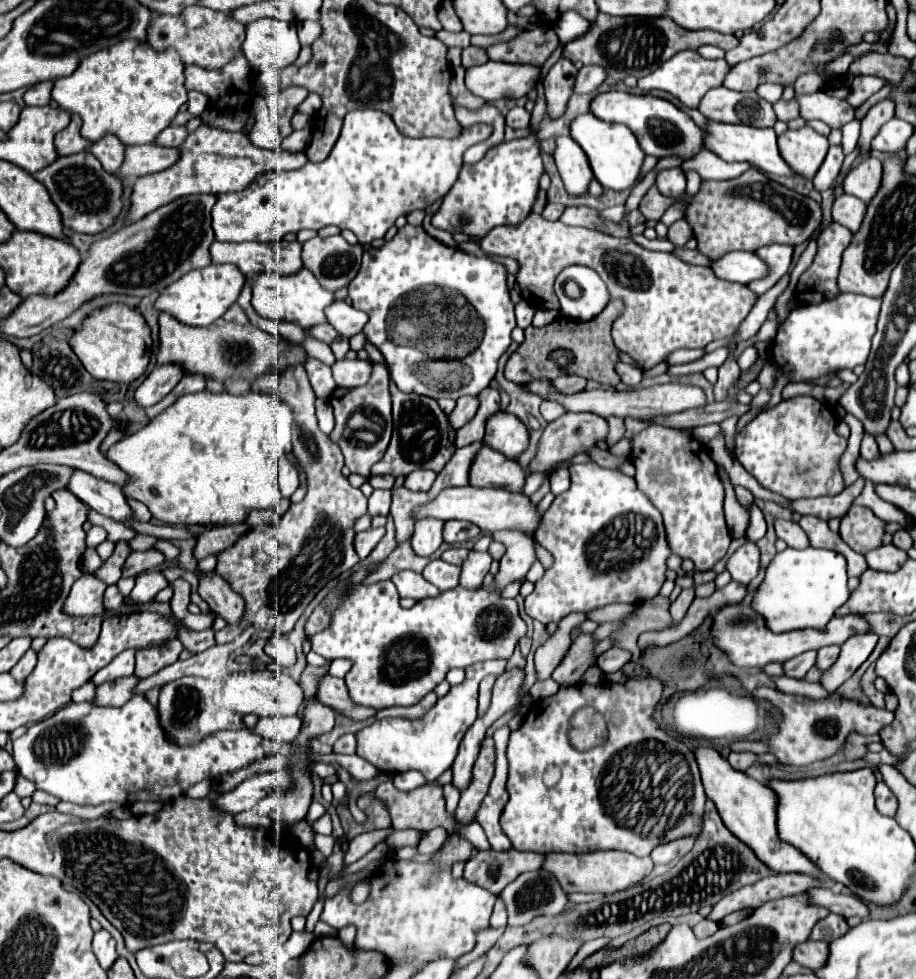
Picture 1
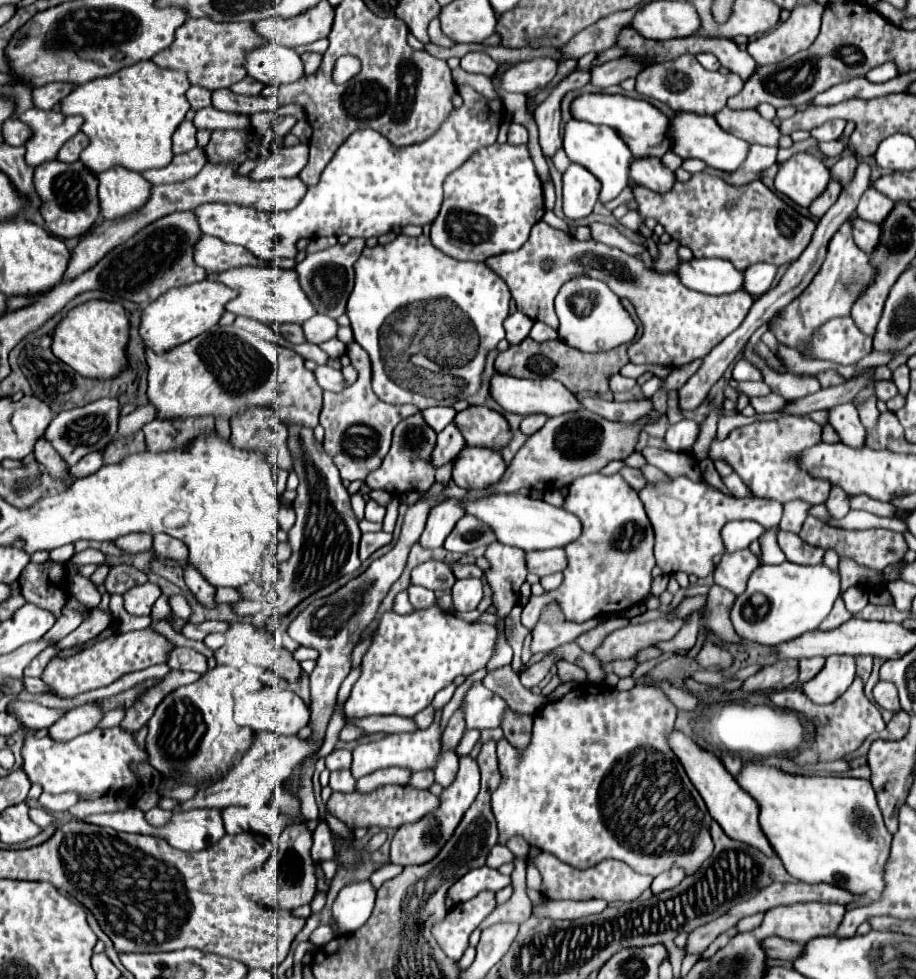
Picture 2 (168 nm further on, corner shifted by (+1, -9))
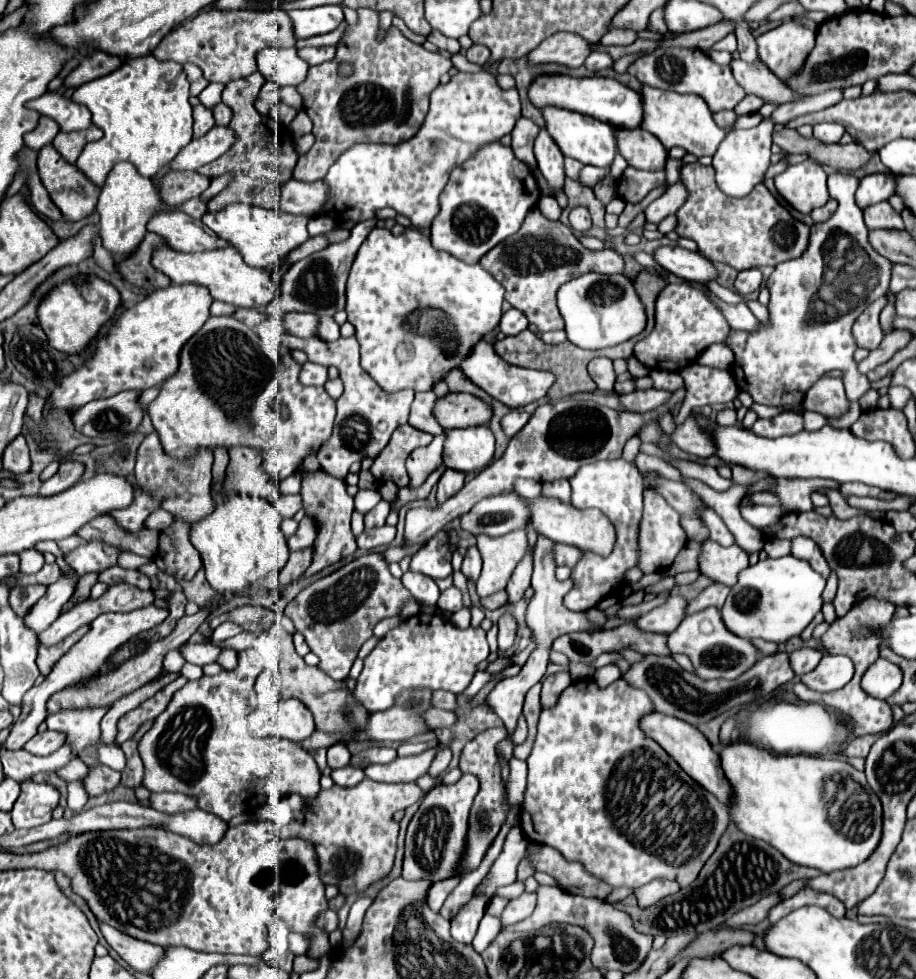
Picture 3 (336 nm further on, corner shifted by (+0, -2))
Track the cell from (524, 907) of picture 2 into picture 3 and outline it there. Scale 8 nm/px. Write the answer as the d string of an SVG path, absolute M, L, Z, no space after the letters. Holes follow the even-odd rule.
M516 880L510 886L504 886L504 888L496 890L496 894L504 896L504 898L518 898L522 892L524 892L524 882L522 880Z

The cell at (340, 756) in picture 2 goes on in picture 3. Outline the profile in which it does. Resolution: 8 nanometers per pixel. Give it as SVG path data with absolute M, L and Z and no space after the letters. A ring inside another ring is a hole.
M336 742L336 744L332 744L332 748L328 748L328 766L332 770L344 768L344 766L350 764L350 756L352 754L350 754L348 746L342 744L342 742Z

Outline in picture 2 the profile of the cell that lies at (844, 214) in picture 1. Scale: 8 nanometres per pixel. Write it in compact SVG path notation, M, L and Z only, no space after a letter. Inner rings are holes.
M853 217L851 219L851 229L853 229L853 239L855 239L855 245L869 253L873 251L873 247L877 245L879 241L879 225L875 223L867 223L865 219L859 219L859 217Z

